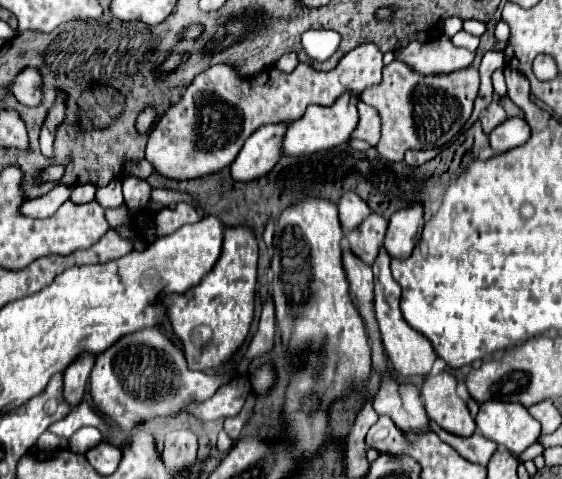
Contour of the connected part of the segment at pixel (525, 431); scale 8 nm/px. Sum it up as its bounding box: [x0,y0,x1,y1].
[475,402,541,456]

